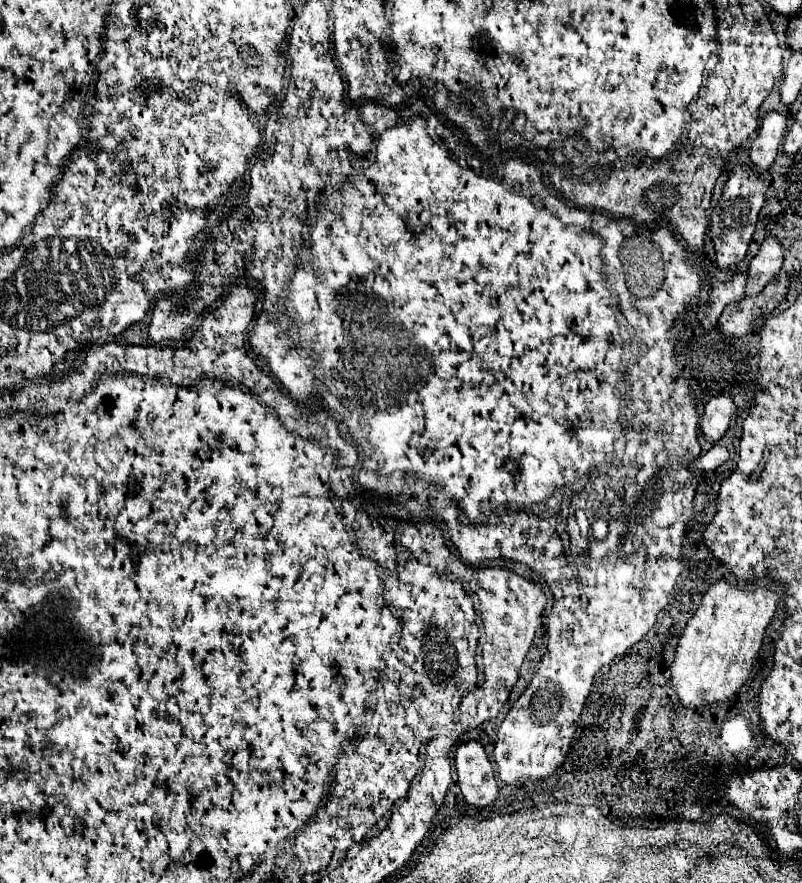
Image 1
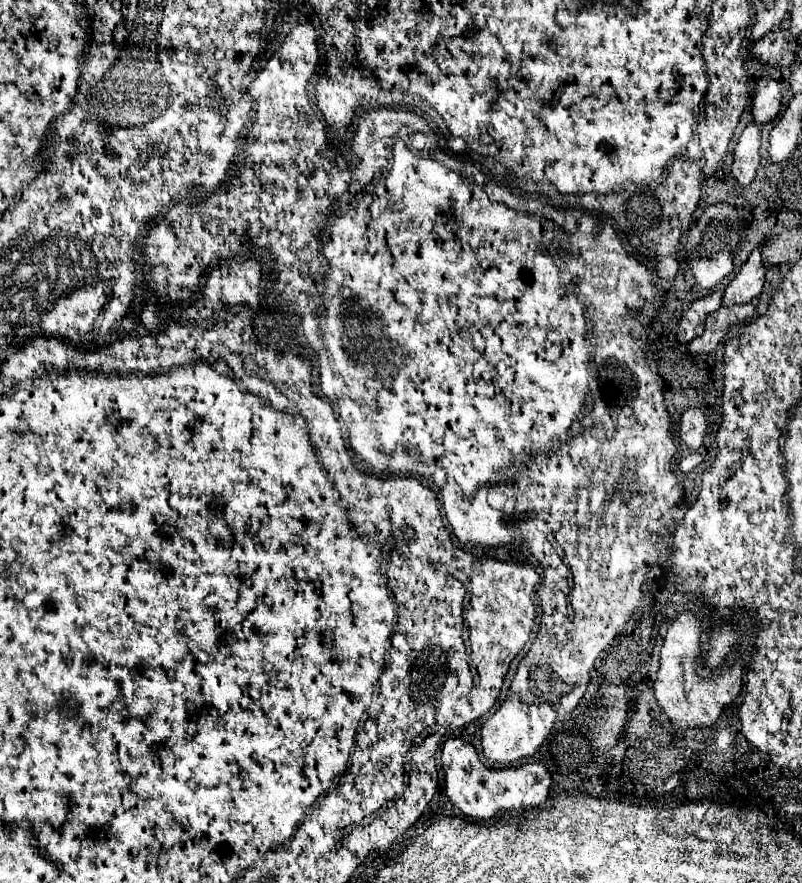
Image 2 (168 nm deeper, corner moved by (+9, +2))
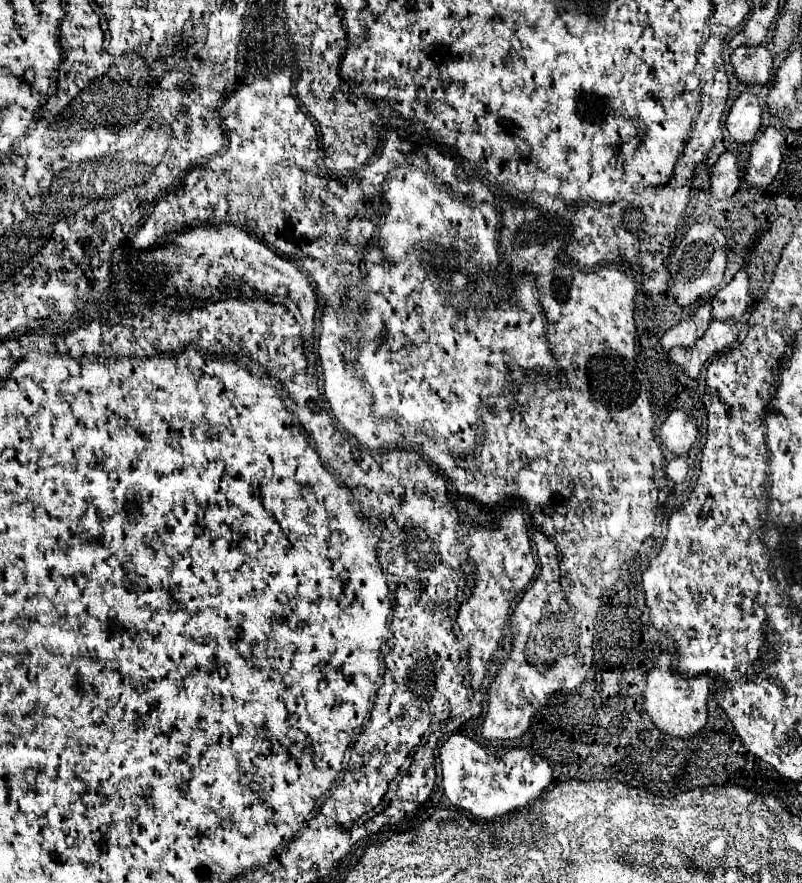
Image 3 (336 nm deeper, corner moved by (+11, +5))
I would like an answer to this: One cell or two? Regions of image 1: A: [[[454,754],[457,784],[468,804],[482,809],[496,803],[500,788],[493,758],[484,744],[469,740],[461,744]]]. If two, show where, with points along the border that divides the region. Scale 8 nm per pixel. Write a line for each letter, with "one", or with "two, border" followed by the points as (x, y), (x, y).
A: one

